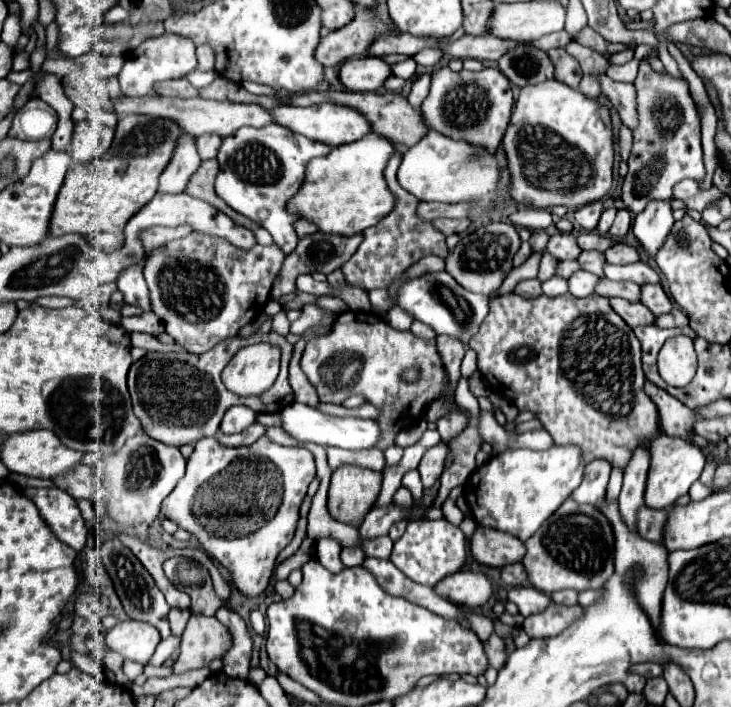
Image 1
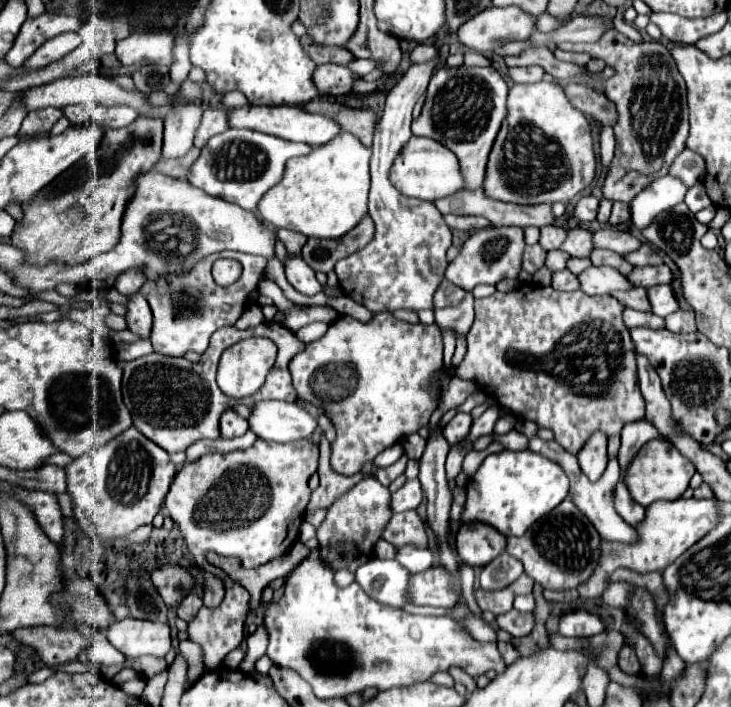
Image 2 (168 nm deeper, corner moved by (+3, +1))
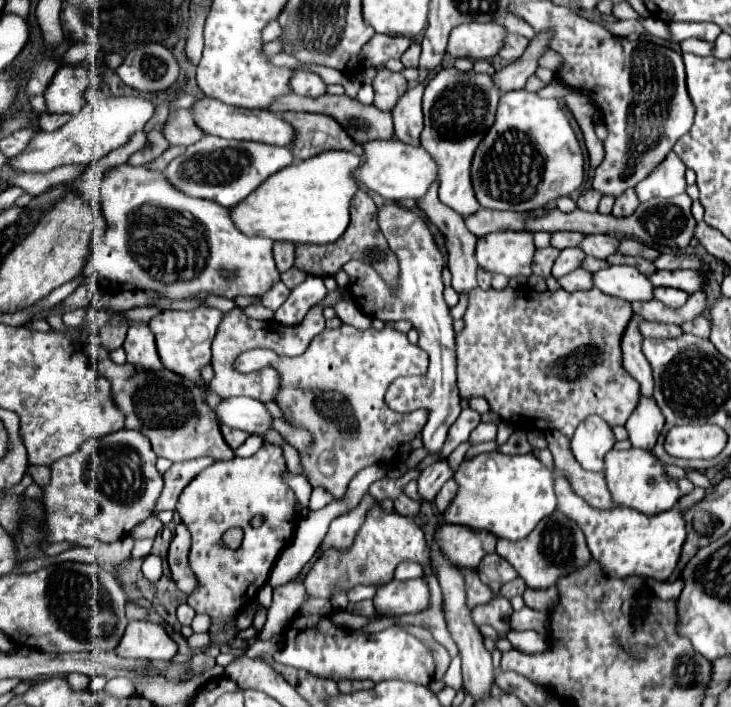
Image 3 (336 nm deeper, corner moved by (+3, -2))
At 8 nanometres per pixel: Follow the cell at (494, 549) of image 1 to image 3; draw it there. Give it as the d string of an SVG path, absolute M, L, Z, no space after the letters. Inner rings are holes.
M439 524L435 540L439 540L443 556L447 556L447 560L459 568L477 568L483 556L495 552L497 542L491 532L479 532L459 524Z

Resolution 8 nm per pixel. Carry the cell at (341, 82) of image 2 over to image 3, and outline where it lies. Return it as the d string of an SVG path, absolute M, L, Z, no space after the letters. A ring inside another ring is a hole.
M299 70L299 72L295 72L295 76L291 76L291 92L293 94L315 98L315 96L323 96L325 88L327 86L323 84L323 80L313 72Z

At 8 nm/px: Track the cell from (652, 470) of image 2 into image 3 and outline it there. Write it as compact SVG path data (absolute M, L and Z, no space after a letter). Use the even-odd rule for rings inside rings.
M631 448L631 450L611 450L605 456L605 476L607 476L607 488L611 488L611 496L615 496L615 502L619 506L635 508L637 512L643 512L647 516L659 514L663 510L671 510L681 492L677 488L677 480L669 478L655 456L651 456L643 448Z

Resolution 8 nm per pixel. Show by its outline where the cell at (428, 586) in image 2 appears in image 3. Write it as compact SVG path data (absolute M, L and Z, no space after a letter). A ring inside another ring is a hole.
M421 578L415 580L391 580L375 592L375 610L381 616L417 614L429 604L429 588Z

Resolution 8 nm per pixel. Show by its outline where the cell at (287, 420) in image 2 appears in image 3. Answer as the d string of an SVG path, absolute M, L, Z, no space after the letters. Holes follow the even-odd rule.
M223 398L213 412L219 424L227 424L229 428L245 430L249 434L261 434L271 428L271 414L265 410L263 402L255 398Z

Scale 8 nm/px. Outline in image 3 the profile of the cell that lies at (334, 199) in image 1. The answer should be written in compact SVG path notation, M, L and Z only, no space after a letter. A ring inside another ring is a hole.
M329 150L309 160L299 160L267 178L247 200L239 202L229 216L239 232L261 236L273 242L293 244L331 244L349 226L351 196L359 190L351 172L361 158L353 152Z

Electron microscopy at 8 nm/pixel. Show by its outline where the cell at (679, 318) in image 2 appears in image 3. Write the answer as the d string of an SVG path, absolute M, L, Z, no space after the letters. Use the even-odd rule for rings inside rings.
M699 316L691 322L683 322L681 328L683 328L683 332L689 332L699 338L709 338L709 334L711 334L711 322L705 316Z

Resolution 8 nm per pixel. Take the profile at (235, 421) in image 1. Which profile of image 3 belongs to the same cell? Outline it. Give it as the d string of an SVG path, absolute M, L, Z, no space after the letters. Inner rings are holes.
M221 426L221 432L223 432L225 442L227 442L233 450L239 448L239 446L249 438L247 432L239 432L239 430L233 430L233 428L227 428L227 426Z

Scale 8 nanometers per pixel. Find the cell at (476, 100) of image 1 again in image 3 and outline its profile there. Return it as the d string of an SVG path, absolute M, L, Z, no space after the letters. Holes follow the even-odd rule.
M457 68L439 70L427 84L423 94L423 114L425 128L421 132L421 144L435 160L439 160L439 200L453 208L463 218L475 214L481 206L473 194L471 186L471 160L485 132L495 122L499 88L493 84L491 76L477 72L461 72Z

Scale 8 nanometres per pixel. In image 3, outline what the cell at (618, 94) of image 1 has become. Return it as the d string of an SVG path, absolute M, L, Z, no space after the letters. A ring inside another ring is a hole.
M509 32L507 40L503 40L503 48L499 50L499 56L505 58L507 62L513 62L513 60L517 60L517 58L523 56L523 50L527 48L527 44L529 44L527 38Z

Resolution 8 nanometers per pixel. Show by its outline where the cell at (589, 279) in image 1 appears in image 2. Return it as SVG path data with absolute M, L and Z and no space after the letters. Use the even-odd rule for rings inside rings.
M589 267L579 277L579 289L587 295L605 295L615 289L629 289L631 283L611 267Z

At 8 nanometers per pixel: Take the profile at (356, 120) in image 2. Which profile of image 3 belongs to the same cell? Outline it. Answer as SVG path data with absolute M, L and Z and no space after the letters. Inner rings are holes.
M285 112L283 118L299 132L295 146L289 148L295 152L295 160L307 160L327 150L345 150L361 156L361 144L353 142L349 134L329 116L307 114L307 112Z

